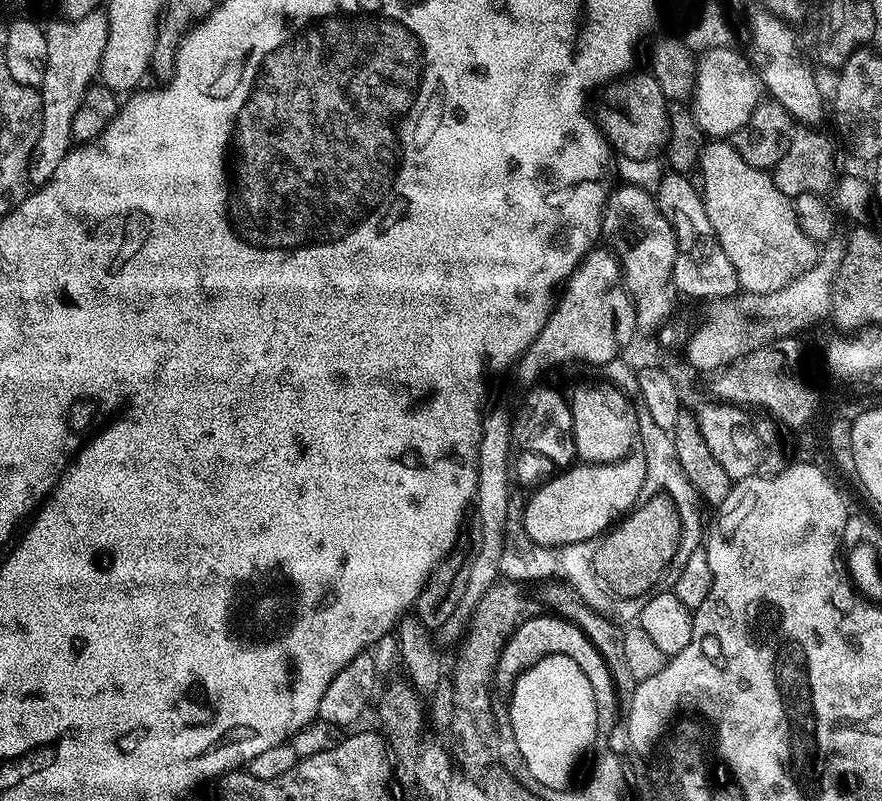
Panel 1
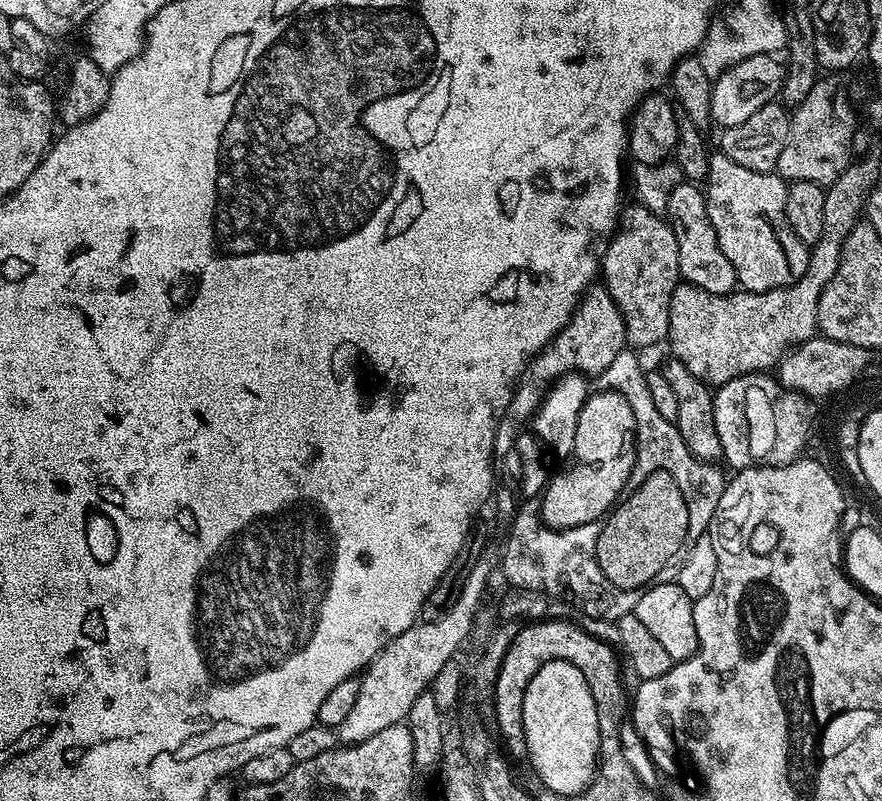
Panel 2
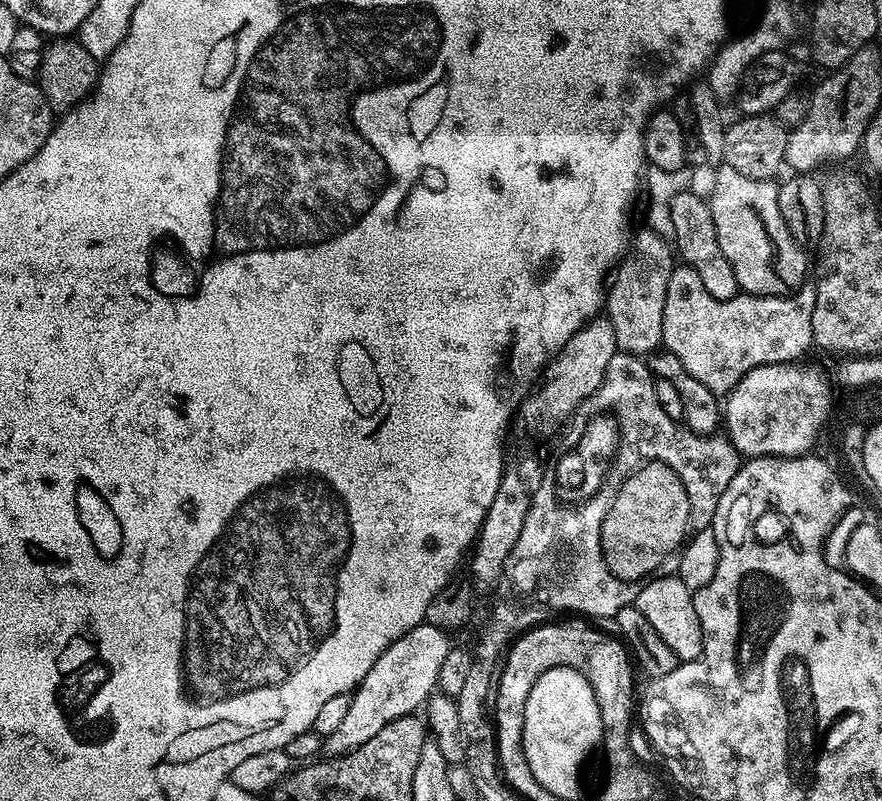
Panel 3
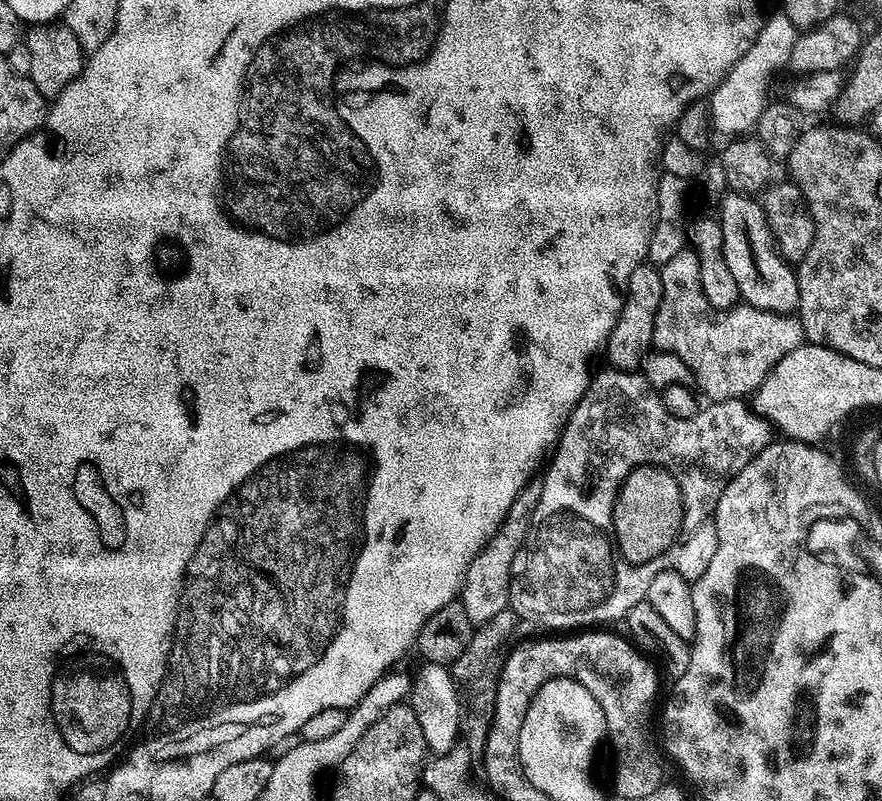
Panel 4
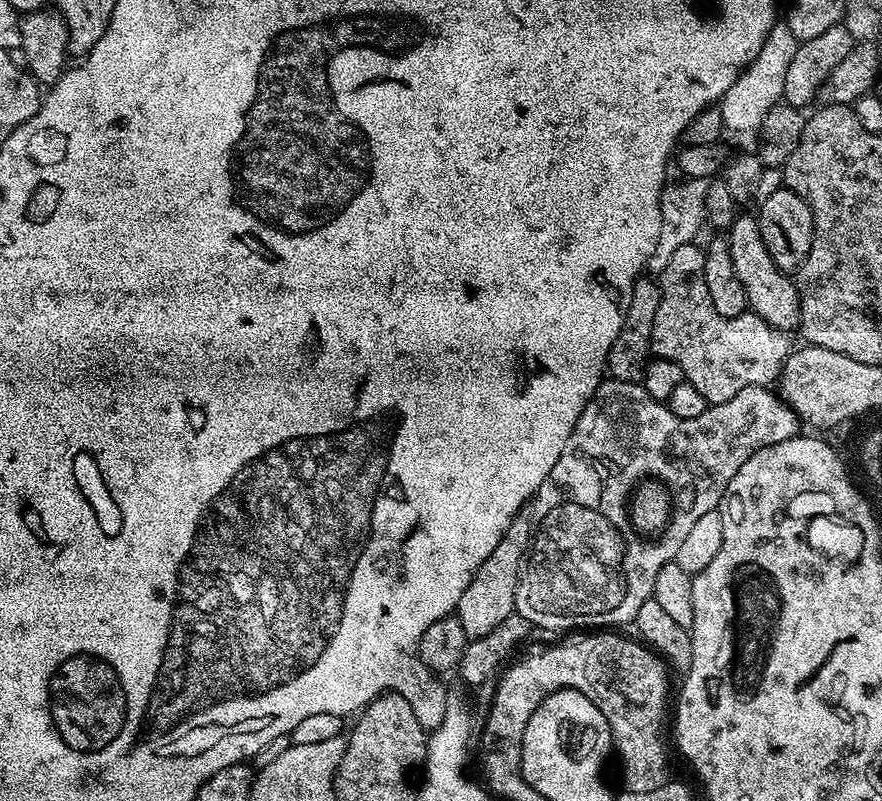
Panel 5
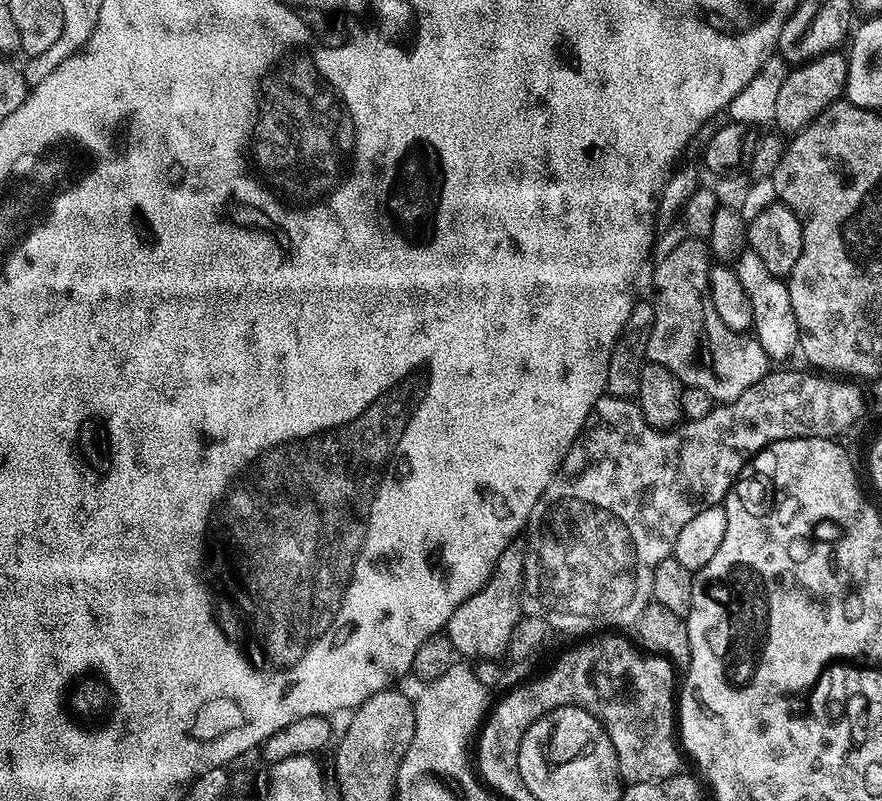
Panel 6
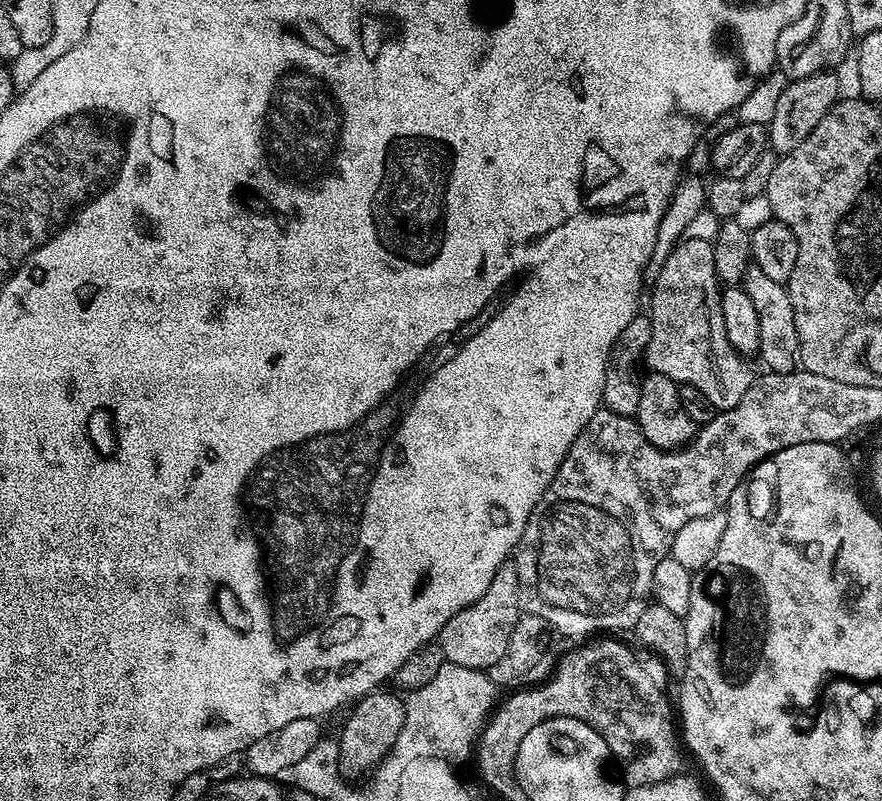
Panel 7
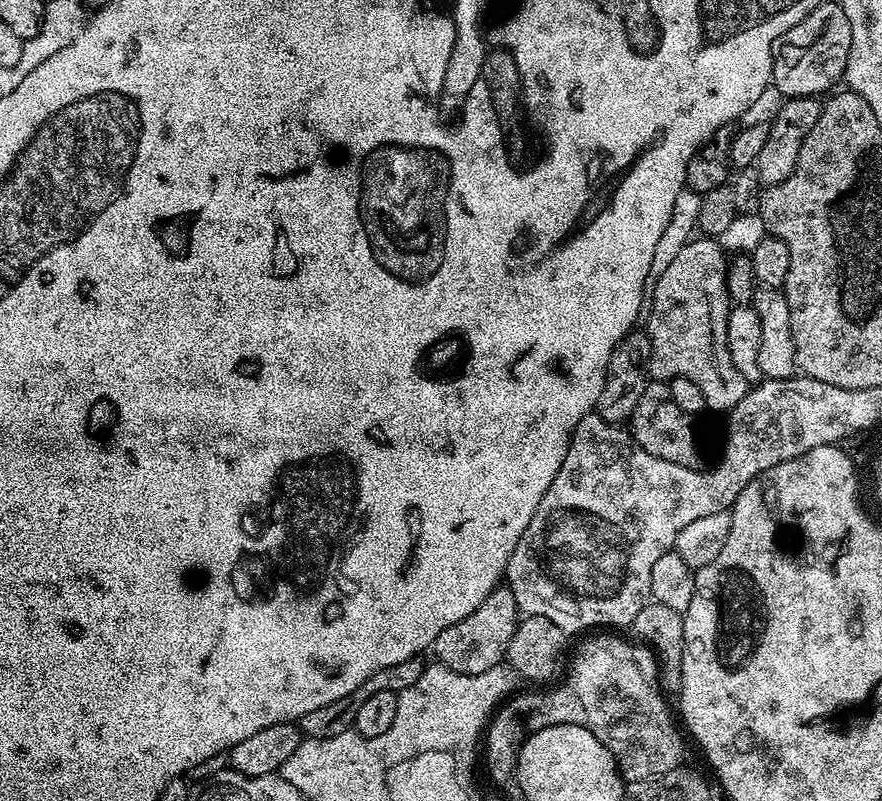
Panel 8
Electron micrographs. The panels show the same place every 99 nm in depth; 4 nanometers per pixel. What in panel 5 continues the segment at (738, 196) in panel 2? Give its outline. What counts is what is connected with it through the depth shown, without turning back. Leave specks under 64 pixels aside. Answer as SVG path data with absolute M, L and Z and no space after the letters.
M737 215L727 229L726 239L730 258L734 258L734 274L738 274L742 290L746 290L749 309L779 332L795 333L800 327L800 292L795 279L774 266L774 258L770 258L770 250L766 250L766 242L762 242L756 216Z

